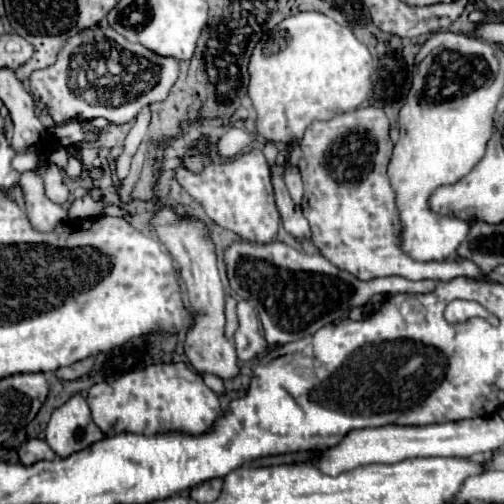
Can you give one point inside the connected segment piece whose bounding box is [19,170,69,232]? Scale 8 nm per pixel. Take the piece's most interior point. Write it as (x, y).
(45, 216)

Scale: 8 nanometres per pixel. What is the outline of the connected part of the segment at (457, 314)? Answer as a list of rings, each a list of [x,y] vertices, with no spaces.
[[[453,300],[447,310],[445,310],[447,320],[451,322],[463,322],[469,320],[473,316],[487,316],[487,310],[475,302],[467,302],[467,300]]]

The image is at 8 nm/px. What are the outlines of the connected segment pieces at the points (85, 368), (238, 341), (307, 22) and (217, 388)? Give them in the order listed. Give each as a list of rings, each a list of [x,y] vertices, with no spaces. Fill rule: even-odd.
[[[89,356],[89,358],[85,358],[85,360],[75,362],[73,366],[59,368],[55,374],[57,374],[57,378],[61,378],[61,380],[75,380],[75,378],[81,378],[81,376],[89,374],[91,368],[93,368],[93,364],[95,364],[95,356]]]
[[[239,300],[237,304],[237,314],[239,314],[239,328],[233,336],[237,356],[239,360],[253,360],[255,356],[263,354],[269,350],[269,344],[265,342],[261,330],[259,330],[259,316],[253,310],[253,306],[245,300]]]
[[[299,12],[275,26],[257,46],[249,64],[249,98],[257,110],[257,134],[269,140],[297,142],[305,128],[315,120],[331,120],[337,114],[357,110],[369,96],[371,84],[371,52],[357,40],[351,28],[339,26],[335,20],[317,12]]]
[[[203,376],[203,382],[215,392],[215,394],[227,394],[227,388],[225,388],[225,384],[223,384],[223,380],[221,378],[217,378],[217,376]]]

